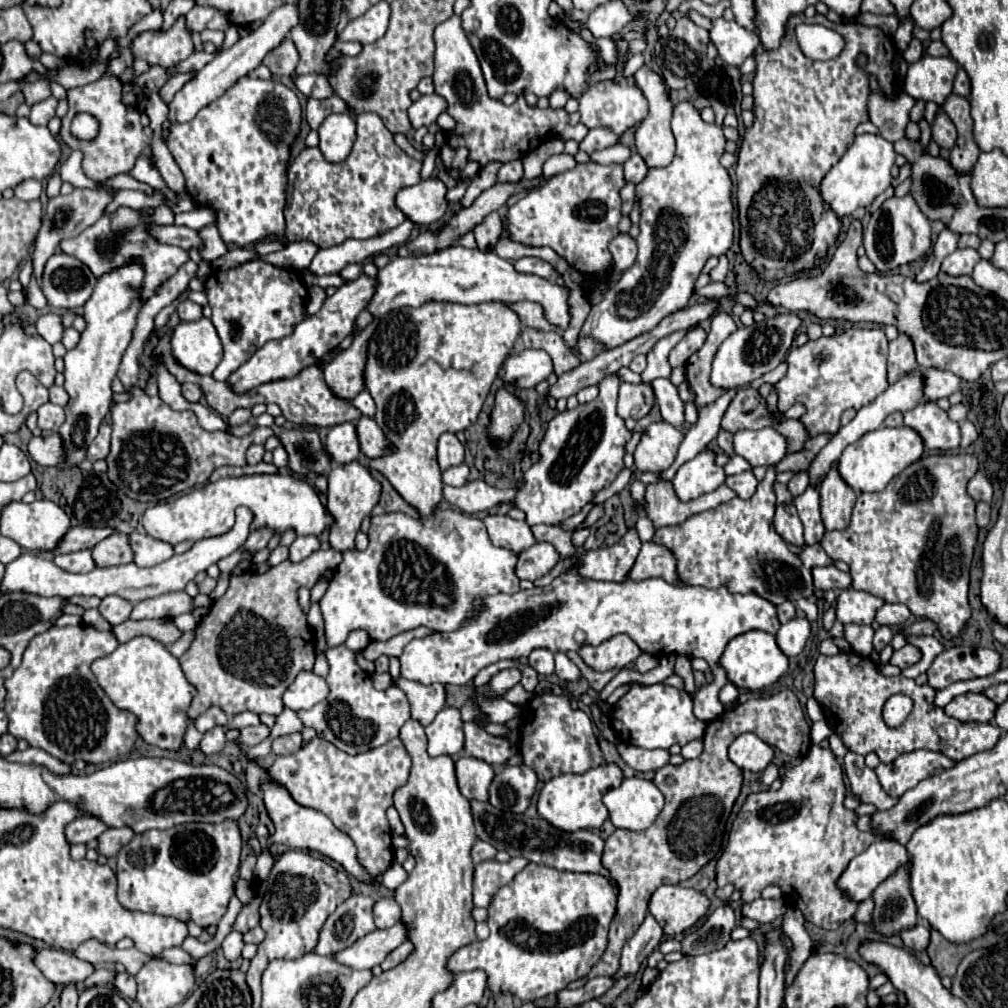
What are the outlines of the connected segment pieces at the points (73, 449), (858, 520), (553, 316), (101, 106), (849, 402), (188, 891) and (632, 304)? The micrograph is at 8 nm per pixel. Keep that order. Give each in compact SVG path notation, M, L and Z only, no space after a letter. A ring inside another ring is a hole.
M131 258L125 266L117 266L105 272L97 286L83 306L83 318L87 322L81 332L79 344L65 354L65 390L69 394L69 402L65 406L67 420L59 428L59 434L65 442L65 466L75 466L85 458L87 446L97 436L99 424L107 416L113 404L111 382L117 374L117 366L131 342L137 314L143 304L141 282L145 278L145 270L139 258Z
M935 454L913 462L897 474L885 490L859 494L849 528L827 532L821 540L823 550L831 560L849 564L853 588L881 596L885 602L905 604L913 616L933 620L943 638L957 636L965 630L971 616L967 590L971 558L977 544L977 524L975 500L967 494L967 482L977 468L979 462L975 454Z
M463 246L445 248L435 254L419 258L399 258L393 256L391 262L377 274L379 286L369 302L369 310L375 316L383 316L389 310L401 306L421 306L431 300L459 302L459 304L481 304L481 302L537 302L545 310L545 318L557 330L567 330L571 322L571 310L567 304L569 290L559 284L551 284L545 278L533 274L521 274L513 268L509 260L499 258L493 250L469 250Z
M103 76L97 82L91 82L81 88L73 88L67 92L69 100L69 112L63 116L63 126L61 126L61 140L69 144L73 150L79 148L83 150L83 172L87 178L105 182L109 178L115 178L121 172L133 170L137 158L149 148L153 130L145 128L139 122L139 110L137 108L127 108L121 102L121 80L115 76ZM79 114L91 114L99 122L97 136L93 140L79 140L71 134L71 120Z
M849 328L841 334L833 336L821 336L817 340L809 340L803 346L791 346L787 354L787 374L773 386L779 396L779 412L789 410L793 404L803 404L805 414L799 418L799 422L805 426L805 430L811 436L817 434L835 434L839 430L841 414L847 408L861 408L873 402L885 388L887 382L887 338L881 328Z
M223 822L223 824L179 824L173 826L169 830L147 830L145 834L137 834L129 844L125 844L121 848L121 852L117 854L117 898L121 902L121 906L125 910L131 912L149 912L149 914L159 914L159 916L175 916L179 920L191 920L197 926L211 926L211 924L219 924L219 920L223 918L229 898L233 896L233 878L239 874L239 856L241 856L241 834L239 834L239 826L235 822Z
M679 102L679 104L675 106L675 114L673 114L673 120L671 120L671 128L673 128L673 134L675 134L675 140L677 140L677 152L675 152L673 162L671 162L669 166L649 170L647 176L635 186L635 196L637 196L637 204L639 204L639 210L641 210L641 220L639 220L639 230L641 230L641 234L637 236L637 248L639 248L637 260L635 260L635 264L619 278L619 282L613 284L613 286L603 294L603 300L591 308L587 320L585 320L583 328L581 328L581 334L593 334L593 336L595 336L599 342L603 342L607 348L621 346L621 344L625 344L625 342L629 342L629 340L633 340L633 338L637 338L637 336L641 336L641 334L653 330L665 316L669 316L669 314L673 314L673 312L677 312L677 310L683 310L683 308L689 304L689 300L693 298L693 294L695 294L695 282L697 282L697 276L701 274L705 262L707 262L711 256L721 256L721 254L725 254L725 252L731 248L731 244L733 244L731 178L729 178L727 170L721 166L721 162L719 162L721 156L723 156L723 152L725 152L725 136L723 136L723 130L721 130L719 126L715 126L715 124L703 122L701 116L699 116L699 110L697 110L691 102Z

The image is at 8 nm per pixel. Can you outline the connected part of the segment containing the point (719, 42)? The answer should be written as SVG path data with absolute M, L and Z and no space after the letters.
M717 18L709 30L709 38L717 48L717 54L731 66L741 66L743 60L755 54L759 46L759 36L751 30L745 30L735 20Z

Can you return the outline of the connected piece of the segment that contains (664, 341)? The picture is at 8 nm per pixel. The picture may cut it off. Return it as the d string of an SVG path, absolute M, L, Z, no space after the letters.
M679 330L679 332L673 332L665 338L661 338L653 350L647 354L647 368L645 372L641 374L641 378L645 382L653 382L653 378L669 378L671 376L671 366L667 362L667 356L665 356L665 348L673 348L689 330Z

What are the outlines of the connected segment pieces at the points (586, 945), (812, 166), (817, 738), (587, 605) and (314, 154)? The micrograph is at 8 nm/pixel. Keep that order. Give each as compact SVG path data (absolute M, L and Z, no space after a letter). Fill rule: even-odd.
M529 864L523 872L519 872L509 884L501 886L489 904L487 924L491 934L487 940L473 942L469 946L459 948L447 962L447 970L451 974L483 970L487 974L487 988L491 992L509 992L521 1000L537 1000L547 994L555 994L565 988L569 982L587 976L591 966L601 958L607 946L609 922L615 914L617 894L613 892L611 882L599 874L577 874L577 872L561 872L549 866ZM583 918L583 934L563 934L573 930L573 926Z
M795 14L789 24L787 24L787 34L783 36L781 40L781 46L777 50L769 50L769 52L763 52L763 54L755 54L755 60L757 60L757 72L755 72L755 80L753 80L753 98L755 98L755 122L751 128L745 130L743 134L743 142L741 142L741 148L739 148L739 162L737 162L737 168L735 168L737 176L737 206L739 206L739 224L741 224L741 234L739 234L739 246L741 246L741 254L745 258L745 262L759 274L759 278L763 280L781 280L781 278L787 278L787 276L795 276L799 272L807 272L811 270L813 266L821 266L827 258L827 252L829 248L837 242L837 236L841 232L841 218L837 218L837 214L833 214L833 210L829 210L829 206L825 206L825 200L821 198L821 178L825 178L825 174L831 170L831 166L845 154L845 150L851 146L853 138L855 138L855 128L857 124L865 122L869 116L867 116L867 92L869 92L869 76L873 74L879 84L883 86L883 92L889 96L889 98L895 98L895 72L891 68L891 58L895 56L897 48L893 44L893 40L883 34L879 28L873 28L873 26L863 26L863 24L857 24L857 22L841 22L841 24L833 24L829 22L823 14L817 14L813 18L807 18L805 14ZM801 22L807 22L807 24L823 24L835 32L839 32L845 40L845 48L843 52L833 58L833 60L825 60L825 62L813 62L809 60L801 48L799 48L799 42L797 42L797 36L795 36L795 26L801 24ZM859 54L865 54L867 56L867 64L865 66L859 66L855 60Z
M825 720L815 722L815 724L811 726L811 742L813 742L813 744L819 744L821 740L829 738L829 734L831 734L831 732L833 732L833 730L829 728L829 724L827 724Z
M575 572L561 574L553 580L553 584L543 586L543 588L531 588L531 590L519 590L517 594L497 594L489 596L477 602L481 610L471 618L465 620L461 630L457 632L435 632L429 638L423 640L411 640L403 654L399 656L401 662L401 678L405 680L415 680L421 684L467 684L477 676L479 670L485 666L505 660L505 658L523 658L535 648L547 648L551 652L567 652L575 650L575 632L583 630L585 632L585 642L587 644L601 644L615 634L627 634L643 652L663 656L663 654L679 654L687 658L703 658L707 660L713 682L707 688L701 688L693 702L695 702L695 716L703 722L715 720L717 716L723 714L723 706L717 698L721 686L727 682L727 674L719 664L719 658L727 646L727 642L743 632L749 630L765 630L775 634L781 626L777 618L777 606L771 602L765 602L759 594L733 594L729 592L727 586L721 586L717 590L701 588L701 586L675 586L669 584L661 578L647 578L641 582L635 580L623 580L623 582L597 582L589 578L581 578Z
M361 114L359 118L357 140L349 158L341 164L329 164L319 148L305 148L289 166L289 194L291 200L285 206L285 238L289 242L307 240L319 248L331 248L335 244L345 242L347 238L373 238L379 236L399 224L403 224L405 216L395 206L395 194L401 188L413 186L421 182L421 162L407 156L393 140L393 134L383 126L377 114Z

